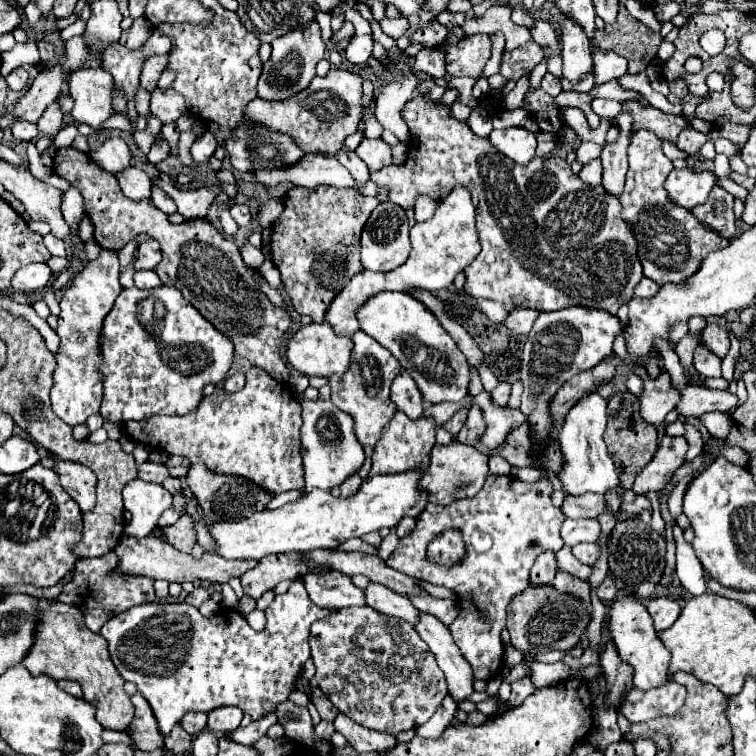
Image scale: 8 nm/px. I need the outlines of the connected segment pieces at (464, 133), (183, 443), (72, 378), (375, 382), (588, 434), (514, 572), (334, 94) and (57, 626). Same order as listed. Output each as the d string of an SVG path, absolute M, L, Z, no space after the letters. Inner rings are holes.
M422 95L412 97L402 109L402 119L406 121L412 143L408 147L408 159L400 167L382 167L380 171L370 171L370 179L378 187L390 189L390 201L400 207L414 207L416 195L424 193L436 201L444 199L456 185L464 185L472 193L476 205L476 227L480 233L482 251L480 255L464 269L466 283L464 293L472 295L478 301L478 309L492 321L500 323L514 307L526 307L536 311L558 311L564 307L590 307L616 313L620 305L628 303L634 297L634 287L642 279L642 265L636 253L636 237L632 227L622 219L622 205L618 197L608 195L602 185L590 187L578 175L572 173L570 165L558 157L534 157L528 165L518 165L512 159L500 155L486 137L474 135L466 123L450 117L450 109L426 101ZM504 231L516 231L514 239L506 239ZM526 231L532 231L532 239L526 237ZM592 251L602 253L604 261L592 257Z
M252 367L246 371L246 385L244 389L236 393L226 393L222 387L216 387L212 395L202 397L196 411L190 411L188 415L180 417L150 417L146 421L128 421L124 423L126 433L138 441L150 443L154 449L162 449L168 455L180 455L186 457L190 463L202 461L212 473L220 475L238 475L260 489L278 495L288 489L302 489L304 487L304 467L302 467L302 455L300 455L300 427L302 427L302 415L300 415L300 403L296 403L296 397L288 391L286 385L270 379L266 371L260 367Z
M102 249L96 261L86 263L86 267L72 279L60 299L60 317L58 317L58 337L60 337L60 353L56 355L56 371L54 385L50 391L52 411L64 419L68 425L80 425L90 415L98 413L102 399L102 379L100 379L100 357L98 357L98 335L100 323L104 315L112 309L112 303L122 291L118 283L118 255L116 251Z
M356 331L352 335L352 357L350 357L350 369L344 375L330 375L330 389L332 389L332 403L348 413L354 419L354 433L358 441L364 447L374 447L376 439L380 439L382 427L394 417L396 405L390 401L390 385L400 375L402 367L392 357L390 351L386 351L380 343L376 343L370 335L364 335L364 331Z
M598 393L588 395L582 403L576 403L576 407L572 407L568 411L568 415L564 417L564 425L558 431L558 447L562 453L562 467L556 473L562 489L566 495L578 497L584 493L606 493L608 489L618 491L618 495L622 497L622 501L632 501L636 495L632 495L632 491L624 491L618 487L618 479L616 479L616 471L614 471L614 463L604 447L604 427L606 427L606 399L602 399Z
M488 475L484 487L472 499L454 501L446 507L432 505L432 503L426 505L426 509L416 519L416 527L412 529L412 533L400 539L396 551L386 561L392 569L396 569L404 575L424 579L432 585L440 585L440 587L446 587L446 589L456 593L460 613L448 629L450 629L456 645L460 647L462 655L472 665L474 679L484 679L486 681L486 679L492 679L500 671L500 667L504 663L502 661L504 647L502 647L500 633L506 625L506 607L508 607L508 603L516 595L520 595L524 591L524 587L528 587L528 575L530 575L530 567L532 567L534 559L544 551L554 551L556 553L564 545L564 543L560 543L560 523L564 521L564 517L562 517L562 511L556 509L550 501L552 491L554 491L554 487L546 477L538 479L536 483L524 483L524 481L514 479L510 475ZM446 529L458 529L462 533L462 539L464 539L464 545L466 545L464 557L454 567L444 567L444 565L438 565L438 563L432 563L432 561L426 559L428 543Z
M330 69L326 77L314 77L310 85L284 101L266 101L256 97L246 107L246 119L252 123L264 123L276 131L284 131L304 147L304 153L326 153L334 155L344 139L356 131L362 115L362 77L346 69Z
M38 597L36 603L38 611L38 623L34 631L34 643L28 649L26 657L22 659L22 665L32 673L40 675L46 673L48 677L60 681L60 679L72 679L82 685L84 699L96 707L96 719L104 729L124 731L128 723L132 721L134 709L130 697L124 693L122 685L124 679L118 675L110 655L106 639L100 633L92 633L84 625L84 617L78 607L74 605L62 605L58 599L46 599Z

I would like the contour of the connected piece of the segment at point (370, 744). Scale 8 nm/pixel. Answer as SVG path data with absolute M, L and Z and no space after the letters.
M342 713L334 719L334 729L340 731L356 751L386 753L386 751L390 751L396 745L396 737L394 735L366 729L362 725L358 725L356 721L348 719L348 715L342 715Z

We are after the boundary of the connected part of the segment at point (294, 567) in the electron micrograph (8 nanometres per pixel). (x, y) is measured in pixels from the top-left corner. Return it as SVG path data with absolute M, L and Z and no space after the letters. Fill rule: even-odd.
M266 555L258 561L254 569L250 569L244 577L240 577L244 595L252 599L260 599L262 593L274 589L284 579L298 579L308 571L304 563L296 563L296 555Z

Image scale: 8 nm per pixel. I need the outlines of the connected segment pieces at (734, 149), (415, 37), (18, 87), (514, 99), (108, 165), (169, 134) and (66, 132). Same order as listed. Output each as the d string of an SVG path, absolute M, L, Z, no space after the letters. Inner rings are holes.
M716 139L716 153L724 153L728 159L734 157L734 155L740 155L740 147L734 145L732 141L726 141L726 139Z
M434 19L430 25L418 27L418 29L410 35L410 41L412 41L412 43L418 43L418 45L422 45L422 47L442 47L446 35L448 35L448 29Z
M18 67L18 69L14 69L14 71L6 77L6 83L8 83L8 87L10 87L12 91L22 91L22 89L26 87L26 83L28 83L28 73Z
M524 75L520 81L516 81L516 87L504 97L506 111L512 111L512 109L520 107L522 99L524 99L524 95L526 95L526 91L528 91L528 87L530 87L530 77L528 77L528 75Z
M108 137L100 149L96 151L90 151L88 153L90 159L100 165L102 169L110 171L112 175L116 171L122 171L130 165L130 151L128 151L128 145L124 143L124 139L120 137Z
M168 123L168 125L162 125L162 137L168 141L168 147L170 147L170 157L178 157L178 137L180 137L180 131L174 123Z
M68 125L68 127L62 127L60 131L58 131L58 135L54 137L54 145L60 149L60 147L68 147L68 145L72 145L72 141L74 141L74 137L78 135L78 127L76 125Z

